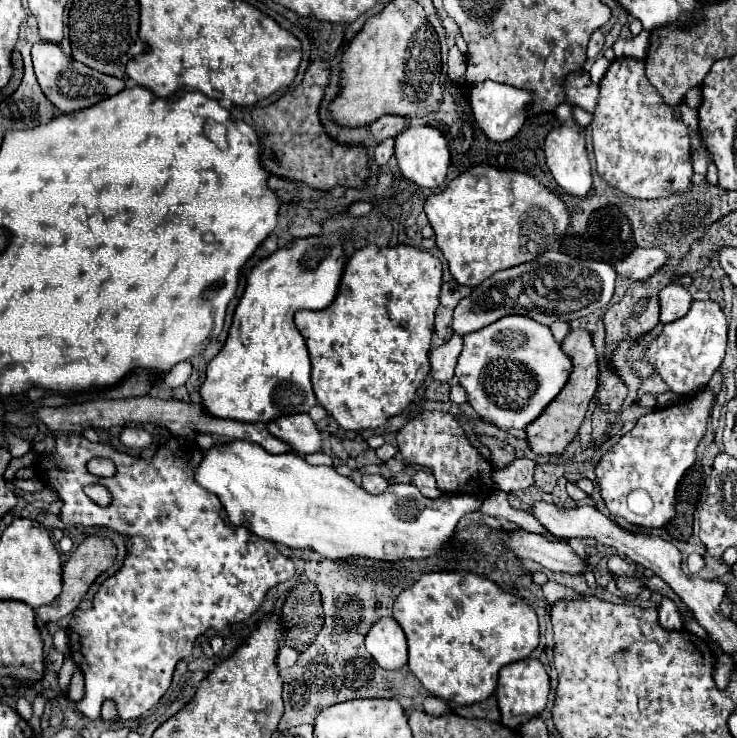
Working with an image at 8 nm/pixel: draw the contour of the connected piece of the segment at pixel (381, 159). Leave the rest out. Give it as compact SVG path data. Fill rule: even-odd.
M389 137L385 141L381 141L375 149L375 161L377 165L385 165L391 157L393 157L393 151L395 151L395 137Z

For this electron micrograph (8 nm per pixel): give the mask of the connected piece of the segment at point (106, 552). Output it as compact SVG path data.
M89 537L89 539L85 539L85 541L71 553L71 557L63 563L63 591L61 591L61 595L59 595L53 603L49 603L47 607L35 609L37 619L39 619L41 623L55 623L55 621L63 619L65 615L73 613L73 611L79 607L79 603L81 603L81 599L85 597L85 593L87 593L87 589L91 587L91 583L93 583L105 569L109 569L109 567L113 565L115 555L117 555L117 551L115 551L115 547L113 547L113 543L111 543L109 539L101 539L101 537Z

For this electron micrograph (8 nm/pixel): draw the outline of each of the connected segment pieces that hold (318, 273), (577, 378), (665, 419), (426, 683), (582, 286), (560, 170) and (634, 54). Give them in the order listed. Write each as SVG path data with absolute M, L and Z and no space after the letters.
M333 233L325 241L319 237L297 239L289 249L279 249L271 257L257 263L249 277L245 293L235 309L235 321L229 329L229 337L219 351L219 355L207 365L205 381L199 387L201 405L209 417L217 419L235 419L245 423L271 423L283 415L307 413L313 405L317 405L315 393L311 389L309 373L309 353L301 333L293 325L293 315L299 309L325 309L337 295L337 285L341 279L341 271L345 265L343 259L343 243L347 241L345 233Z
M583 329L571 331L563 339L561 349L565 349L565 355L569 355L569 359L573 363L573 371L571 371L565 387L561 389L561 395L557 399L553 399L553 403L541 413L541 419L535 419L533 423L529 423L529 427L525 427L527 443L535 455L561 455L565 451L565 447L577 435L577 431L583 423L587 405L597 389L597 353L595 353L591 335Z
M701 389L689 395L689 399L679 399L673 407L657 409L641 417L637 425L601 457L595 475L611 515L623 517L643 529L659 529L673 519L677 483L695 463L695 447L705 435L711 405L711 389Z
M443 571L425 573L413 587L401 591L393 605L393 619L379 619L365 637L369 655L383 669L401 669L407 665L409 645L409 669L423 683L423 687L449 703L479 703L485 701L497 687L497 673L501 667L525 659L539 643L537 613L525 599L499 589L487 577L469 571Z
M547 251L539 259L493 273L477 285L473 293L459 301L453 315L453 331L467 335L479 331L505 315L525 315L541 325L555 321L575 321L599 309L605 309L613 297L617 273L605 261L575 259L565 253Z
M568 102L561 103L555 109L555 115L561 125L557 129L553 129L547 137L545 137L545 145L543 145L543 153L545 153L545 163L553 175L553 179L557 181L557 185L569 193L569 195L577 195L577 197L585 197L587 191L591 189L591 167L589 167L589 159L587 159L587 149L585 149L585 135L583 135L583 127L579 127L573 119L572 106Z
M641 31L637 37L633 39L619 39L615 45L613 45L613 51L615 51L615 59L621 59L621 57L629 57L629 59L645 59L647 55L647 45L649 45L649 35L647 31Z

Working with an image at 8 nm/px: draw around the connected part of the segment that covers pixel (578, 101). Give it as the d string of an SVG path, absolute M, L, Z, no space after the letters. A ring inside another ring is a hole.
M577 71L569 73L563 81L563 89L567 95L567 101L571 105L579 105L585 111L593 111L599 99L599 87L589 79L587 73Z

